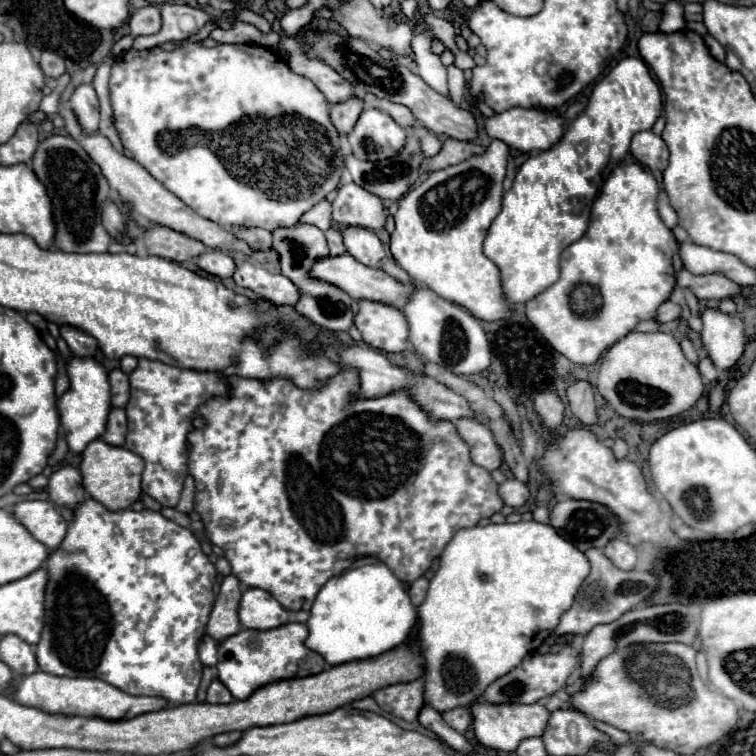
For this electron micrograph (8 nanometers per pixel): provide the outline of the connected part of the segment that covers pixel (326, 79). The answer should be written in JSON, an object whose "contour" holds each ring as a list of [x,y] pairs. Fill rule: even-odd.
{"contour":[[[290,36],[280,40],[280,48],[286,50],[288,48],[288,66],[292,68],[292,72],[308,76],[308,80],[312,80],[316,84],[316,88],[324,94],[324,98],[330,104],[336,102],[344,102],[350,96],[354,96],[354,88],[336,72],[332,72],[332,68],[328,68],[326,64],[320,64],[320,60],[312,60],[304,54],[304,50],[300,48],[300,38]]]}

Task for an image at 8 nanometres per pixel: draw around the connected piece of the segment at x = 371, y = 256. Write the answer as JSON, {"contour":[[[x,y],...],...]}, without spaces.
{"contour":[[[344,228],[342,230],[346,250],[362,264],[370,268],[382,268],[382,260],[386,258],[386,250],[378,236],[366,228]]]}

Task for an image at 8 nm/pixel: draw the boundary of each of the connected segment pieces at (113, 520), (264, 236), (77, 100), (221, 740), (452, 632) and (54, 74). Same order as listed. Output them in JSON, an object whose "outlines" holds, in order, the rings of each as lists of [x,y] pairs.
{"outlines":[[[[86,498],[76,510],[74,510],[74,520],[68,526],[66,538],[62,540],[62,544],[58,546],[58,550],[54,550],[50,554],[50,560],[46,564],[50,580],[48,580],[48,588],[46,588],[46,622],[44,622],[44,630],[42,630],[42,638],[40,632],[40,642],[30,644],[34,648],[34,656],[38,662],[38,670],[42,672],[50,672],[56,676],[92,676],[92,678],[100,678],[116,688],[120,688],[126,694],[132,696],[156,696],[156,698],[164,698],[168,704],[180,706],[180,704],[190,704],[196,702],[196,690],[202,678],[202,662],[198,658],[198,642],[204,636],[204,628],[214,604],[214,582],[216,582],[216,568],[212,566],[212,562],[208,560],[208,556],[202,552],[198,540],[194,538],[194,534],[188,528],[178,526],[176,522],[164,518],[160,512],[152,512],[152,510],[142,510],[142,512],[134,512],[134,510],[120,510],[120,512],[110,512],[108,508],[104,508],[100,502]]],[[[232,226],[230,228],[238,238],[246,240],[250,248],[254,250],[262,250],[262,248],[270,248],[272,246],[272,236],[268,230],[264,228],[242,228],[242,226]]],[[[78,86],[70,98],[70,108],[76,112],[76,120],[84,134],[98,132],[98,98],[92,86]]],[[[224,732],[224,734],[218,734],[212,738],[212,744],[216,746],[228,746],[228,744],[234,744],[242,734],[240,732]]],[[[534,520],[526,522],[518,522],[518,524],[488,524],[488,526],[472,526],[472,528],[462,528],[460,532],[456,532],[456,536],[452,536],[452,540],[446,544],[442,556],[440,556],[440,566],[434,572],[426,598],[418,608],[418,620],[420,620],[420,628],[418,628],[418,644],[420,644],[420,654],[424,658],[424,702],[432,708],[436,708],[436,712],[444,714],[446,710],[452,708],[468,708],[470,704],[474,704],[482,694],[484,688],[488,688],[488,684],[492,684],[494,680],[498,680],[500,676],[504,676],[504,672],[510,672],[512,668],[516,668],[516,664],[520,664],[520,660],[528,654],[534,652],[544,638],[548,638],[558,622],[560,616],[572,606],[572,600],[580,588],[580,584],[584,582],[584,578],[590,572],[590,564],[588,558],[574,546],[568,544],[552,526],[548,524],[538,524]]],[[[44,50],[40,56],[40,68],[48,78],[60,78],[64,74],[64,58]]]]}

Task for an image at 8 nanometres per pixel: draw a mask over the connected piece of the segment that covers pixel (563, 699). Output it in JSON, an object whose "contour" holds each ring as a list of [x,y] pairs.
{"contour":[[[556,692],[556,694],[552,694],[552,696],[548,698],[546,708],[548,708],[550,712],[554,712],[554,710],[558,710],[558,708],[572,708],[572,706],[570,706],[570,702],[568,702],[568,694],[566,694],[566,692]]]}

